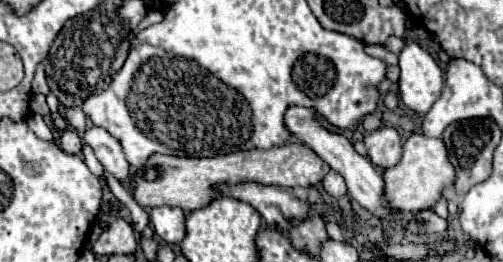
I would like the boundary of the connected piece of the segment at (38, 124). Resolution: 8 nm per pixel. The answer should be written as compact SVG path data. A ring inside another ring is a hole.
M31 113L31 115L27 117L27 125L29 125L29 129L31 129L31 131L33 131L37 137L47 139L47 141L51 141L51 139L53 139L51 129L45 125L45 121L43 121L43 117L41 117L41 115Z

